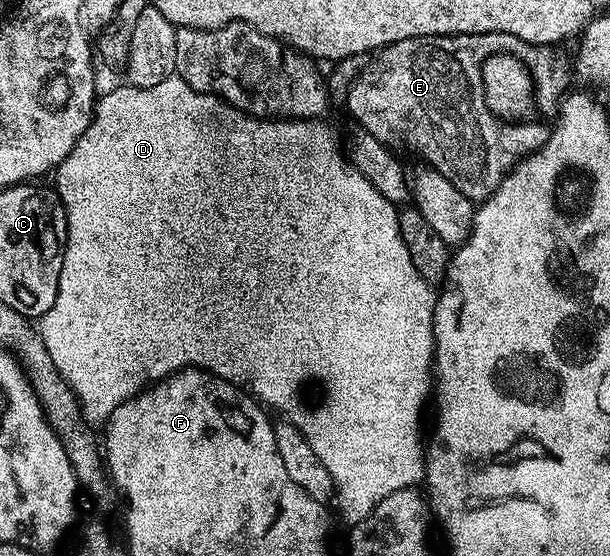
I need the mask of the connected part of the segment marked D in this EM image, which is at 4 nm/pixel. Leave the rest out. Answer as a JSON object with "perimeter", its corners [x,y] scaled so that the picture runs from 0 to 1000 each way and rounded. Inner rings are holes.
{"perimeter":[[[285,131],[266,151],[252,151],[252,158],[230,162],[223,155],[198,151],[185,162],[177,162],[162,171],[156,192],[141,232],[125,248],[125,257],[115,273],[98,290],[97,299],[89,308],[92,318],[90,354],[105,369],[105,392],[111,397],[111,423],[107,419],[102,428],[102,478],[95,496],[95,529],[89,532],[89,543],[82,554],[62,574],[62,592],[69,619],[75,619],[75,633],[82,633],[82,647],[89,647],[89,662],[111,685],[111,694],[125,709],[126,721],[131,723],[131,739],[138,757],[146,768],[157,770],[166,763],[175,761],[179,748],[202,723],[213,723],[231,701],[241,701],[251,691],[262,687],[267,680],[275,680],[287,673],[290,665],[305,665],[315,660],[325,665],[339,665],[341,671],[369,680],[372,687],[385,687],[395,696],[405,698],[434,732],[448,730],[452,737],[461,737],[467,745],[470,757],[485,766],[502,784],[508,806],[515,806],[515,820],[534,835],[534,849],[551,872],[549,890],[557,896],[557,906],[564,914],[564,924],[572,932],[572,941],[582,942],[598,937],[639,892],[654,881],[674,881],[687,876],[698,860],[698,815],[695,802],[689,797],[689,750],[695,745],[695,728],[703,728],[705,710],[711,701],[711,638],[715,633],[713,604],[713,561],[716,556],[718,529],[711,520],[710,509],[697,504],[679,482],[679,468],[672,468],[672,453],[666,446],[662,417],[656,410],[656,388],[651,372],[607,324],[590,308],[589,299],[579,295],[557,272],[557,263],[551,257],[551,248],[531,228],[533,221],[525,216],[428,216],[411,210],[397,198],[389,198],[385,191],[375,191],[366,176],[352,169],[333,169],[323,162],[315,162],[305,144],[298,144],[293,133]]]}

